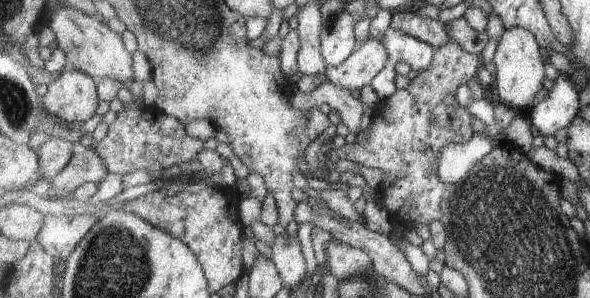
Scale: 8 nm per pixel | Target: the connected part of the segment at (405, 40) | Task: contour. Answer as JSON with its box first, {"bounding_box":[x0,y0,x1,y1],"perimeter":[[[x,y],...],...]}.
{"bounding_box":[381,26,437,73],"perimeter":[[[391,26],[385,39],[381,39],[387,49],[390,61],[397,64],[399,61],[405,61],[419,73],[429,69],[437,50],[429,43],[415,39]]]}

